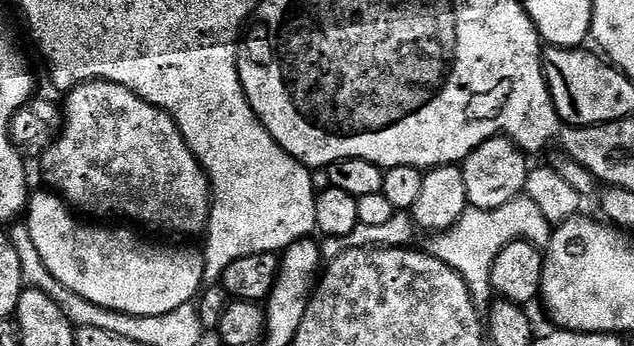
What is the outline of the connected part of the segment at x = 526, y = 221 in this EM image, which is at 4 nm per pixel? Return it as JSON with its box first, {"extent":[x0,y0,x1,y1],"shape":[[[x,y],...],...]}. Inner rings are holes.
{"extent":[427,195,554,311],"shape":[[[524,195],[503,203],[503,207],[494,209],[466,209],[465,214],[453,226],[443,233],[432,234],[428,238],[427,252],[438,257],[447,267],[451,267],[467,283],[467,291],[471,291],[471,299],[479,311],[488,310],[494,300],[493,285],[491,284],[491,267],[503,251],[513,241],[530,241],[538,247],[548,246],[553,238],[554,226],[543,216],[543,211],[531,203]]]}

